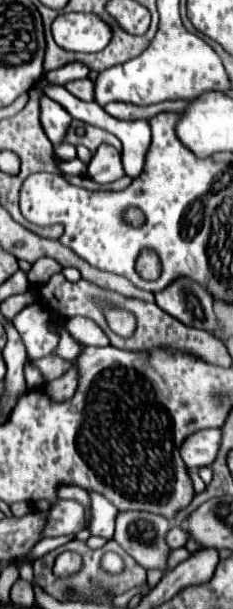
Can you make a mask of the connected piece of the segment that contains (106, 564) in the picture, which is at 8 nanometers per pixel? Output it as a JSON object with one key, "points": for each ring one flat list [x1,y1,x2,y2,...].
{"points":[[107,552,105,556,103,556,103,560,101,560,101,568,105,570,105,572,109,572,109,574,121,574,123,572,123,558,119,556,119,554,115,554,115,552]]}

